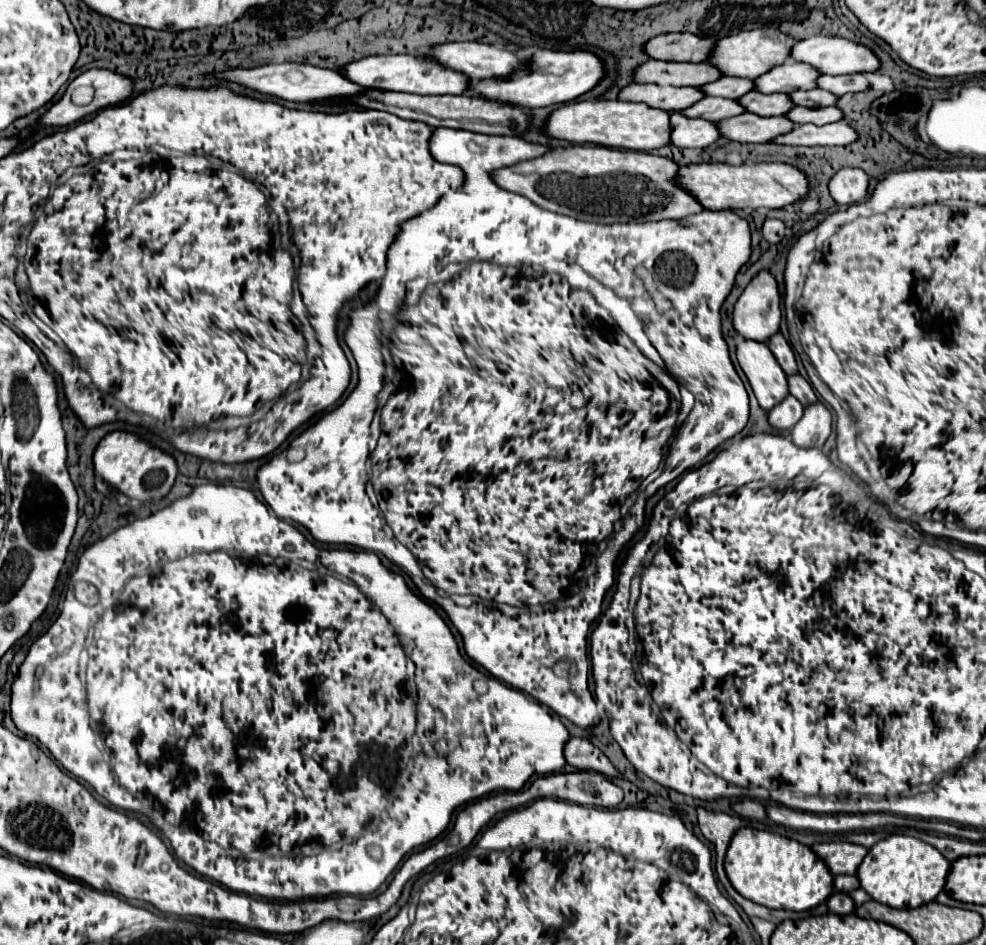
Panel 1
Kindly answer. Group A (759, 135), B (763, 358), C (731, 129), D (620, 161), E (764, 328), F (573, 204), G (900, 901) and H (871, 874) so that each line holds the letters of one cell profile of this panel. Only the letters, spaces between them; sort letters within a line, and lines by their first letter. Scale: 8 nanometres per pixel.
A C
B
D F
E
G H

